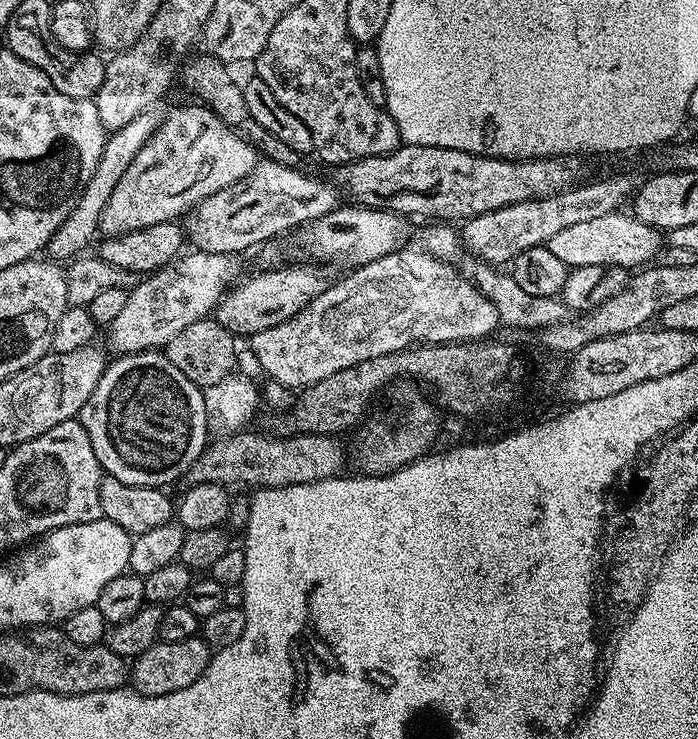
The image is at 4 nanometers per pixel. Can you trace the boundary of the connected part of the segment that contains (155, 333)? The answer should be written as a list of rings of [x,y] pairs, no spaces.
[[[191,251],[145,275],[128,293],[126,307],[107,329],[108,344],[116,354],[163,349],[178,330],[205,319],[220,303],[229,287],[228,279],[238,268],[237,257],[231,252]]]

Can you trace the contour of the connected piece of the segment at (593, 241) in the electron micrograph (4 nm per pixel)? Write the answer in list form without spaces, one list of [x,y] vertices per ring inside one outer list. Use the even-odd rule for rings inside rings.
[[[617,210],[605,214],[603,218],[566,226],[554,234],[546,246],[560,262],[571,269],[578,266],[602,266],[636,270],[651,265],[662,249],[661,229],[651,228],[646,222],[636,219],[635,215],[623,216],[622,213]]]

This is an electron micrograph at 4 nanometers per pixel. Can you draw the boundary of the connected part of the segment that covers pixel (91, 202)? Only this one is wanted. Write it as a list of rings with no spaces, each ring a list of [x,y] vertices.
[[[152,114],[136,116],[134,122],[128,122],[122,130],[111,133],[105,139],[102,158],[98,158],[98,166],[90,178],[90,182],[85,186],[84,192],[80,195],[80,201],[74,206],[74,210],[58,226],[58,230],[50,238],[46,252],[53,261],[68,262],[81,255],[84,248],[92,240],[92,235],[97,235],[100,226],[100,215],[110,202],[110,194],[114,194],[114,186],[118,186],[118,181],[122,179],[122,174],[126,174],[130,162],[134,162],[134,157],[138,155],[138,150],[146,146],[148,139],[156,131],[158,120],[152,117]]]

